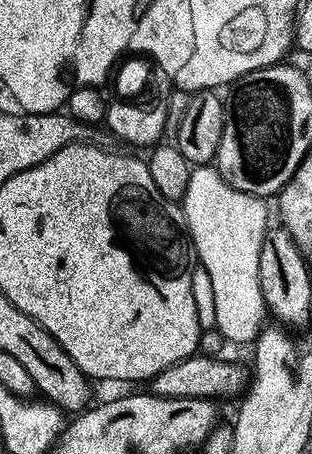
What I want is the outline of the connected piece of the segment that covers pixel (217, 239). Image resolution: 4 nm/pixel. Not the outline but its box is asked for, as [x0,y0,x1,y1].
[180,164,268,343]

